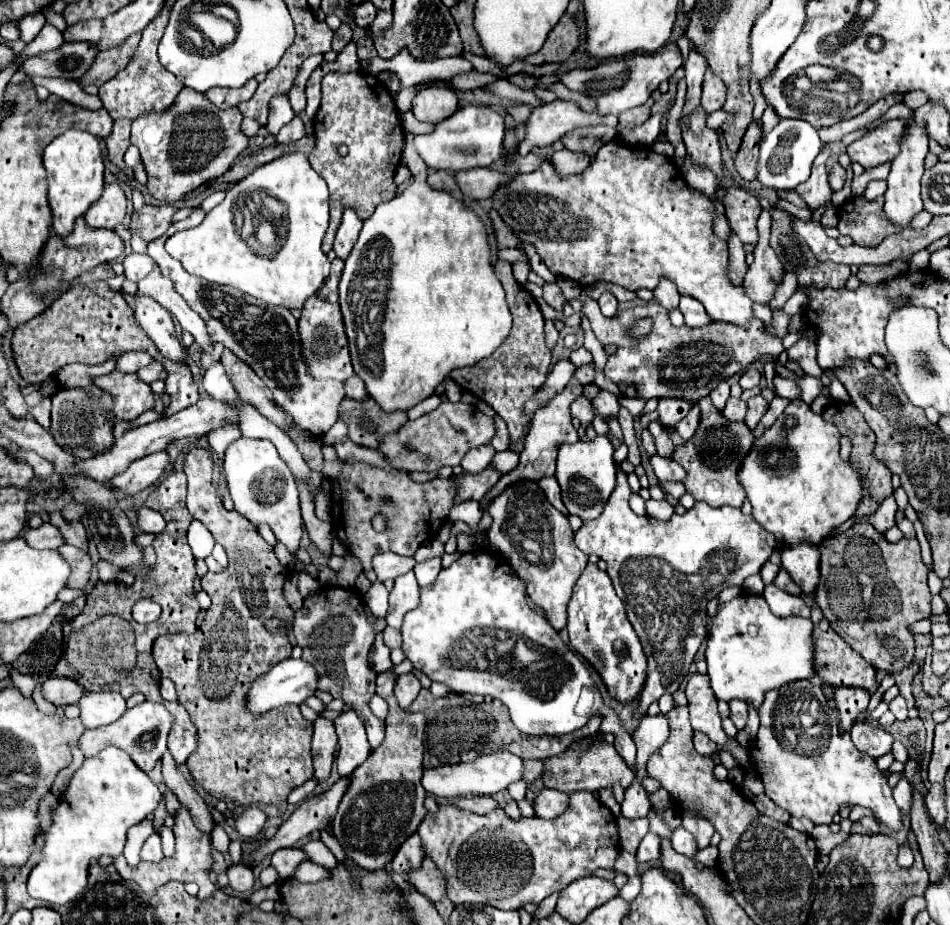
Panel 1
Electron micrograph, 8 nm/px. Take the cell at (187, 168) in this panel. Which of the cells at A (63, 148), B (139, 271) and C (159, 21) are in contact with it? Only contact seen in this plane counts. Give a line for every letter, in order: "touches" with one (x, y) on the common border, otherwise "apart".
A: apart
B: apart
C: touches (152, 112)

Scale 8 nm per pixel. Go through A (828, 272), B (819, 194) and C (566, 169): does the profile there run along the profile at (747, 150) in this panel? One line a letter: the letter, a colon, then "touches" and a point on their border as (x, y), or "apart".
A: apart
B: apart
C: apart

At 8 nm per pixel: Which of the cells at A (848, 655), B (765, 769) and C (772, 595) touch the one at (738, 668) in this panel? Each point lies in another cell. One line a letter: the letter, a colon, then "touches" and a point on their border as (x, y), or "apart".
A: touches (814, 650)
B: touches (779, 690)
C: touches (780, 616)

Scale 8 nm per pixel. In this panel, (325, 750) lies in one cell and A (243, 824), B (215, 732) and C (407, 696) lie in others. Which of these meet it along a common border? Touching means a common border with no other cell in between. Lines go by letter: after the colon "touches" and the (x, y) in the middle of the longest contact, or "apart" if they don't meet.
A: apart
B: touches (311, 750)
C: apart

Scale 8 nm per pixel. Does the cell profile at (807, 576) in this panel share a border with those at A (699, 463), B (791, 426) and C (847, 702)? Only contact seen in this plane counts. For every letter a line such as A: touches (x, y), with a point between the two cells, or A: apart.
A: apart
B: touches (802, 541)
C: apart

